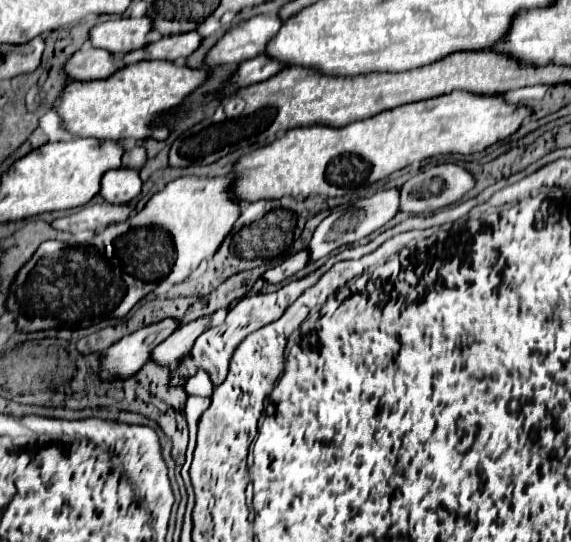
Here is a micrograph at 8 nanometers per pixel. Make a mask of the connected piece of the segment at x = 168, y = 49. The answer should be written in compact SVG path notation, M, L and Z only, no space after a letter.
M186 32L186 34L176 34L176 36L164 36L158 42L150 42L144 48L126 52L120 62L134 64L140 60L178 60L190 56L200 44L200 36L196 32Z

